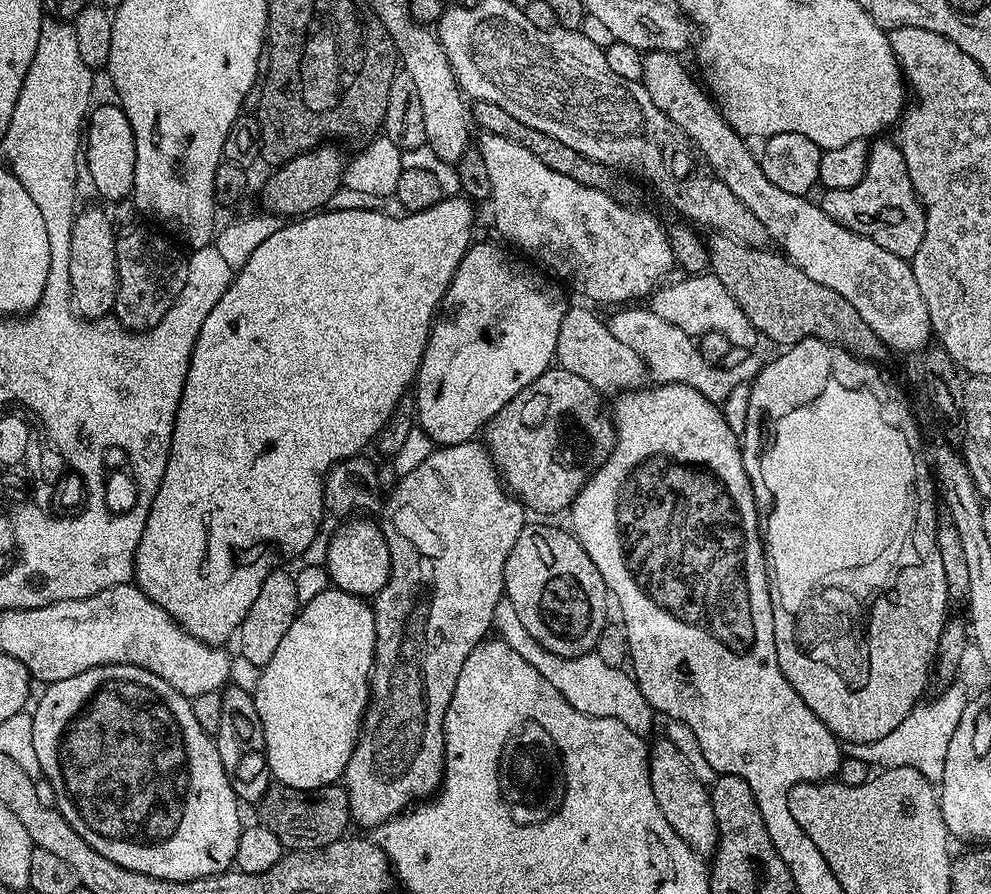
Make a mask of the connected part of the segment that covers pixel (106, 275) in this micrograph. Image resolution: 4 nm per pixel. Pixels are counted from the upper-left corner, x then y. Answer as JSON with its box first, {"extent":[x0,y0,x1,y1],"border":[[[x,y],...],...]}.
{"extent":[68,208,116,320],"border":[[[84,208],[75,213],[70,230],[68,269],[72,310],[86,320],[100,320],[116,306],[116,232],[100,208]]]}

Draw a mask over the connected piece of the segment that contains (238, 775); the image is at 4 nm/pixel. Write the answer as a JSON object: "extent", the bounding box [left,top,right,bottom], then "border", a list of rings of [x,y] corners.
{"extent":[214,686,270,805],"border":[[[231,686],[223,689],[220,701],[222,722],[214,734],[214,739],[218,758],[222,758],[222,770],[226,770],[226,778],[237,800],[245,805],[255,805],[270,786],[268,760],[264,757],[264,731],[258,718],[256,701],[253,693]]]}

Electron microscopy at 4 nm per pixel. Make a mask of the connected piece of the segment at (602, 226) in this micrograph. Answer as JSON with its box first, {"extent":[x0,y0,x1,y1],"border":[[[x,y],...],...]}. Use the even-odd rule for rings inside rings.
{"extent":[478,131,674,306],"border":[[[485,131],[483,135],[478,147],[486,161],[486,170],[490,170],[490,207],[496,219],[495,231],[500,231],[509,240],[509,245],[517,244],[522,251],[529,252],[533,261],[541,260],[545,269],[553,268],[561,276],[561,281],[569,280],[586,299],[597,300],[600,304],[616,304],[612,306],[627,305],[635,301],[632,300],[635,296],[644,296],[652,287],[655,289],[661,283],[659,280],[674,268],[669,229],[663,228],[650,213],[636,212],[640,210],[619,204],[602,190],[582,186],[582,182],[574,182],[574,178],[550,170],[550,166],[534,158],[527,143],[520,141],[519,144],[508,134]]]}

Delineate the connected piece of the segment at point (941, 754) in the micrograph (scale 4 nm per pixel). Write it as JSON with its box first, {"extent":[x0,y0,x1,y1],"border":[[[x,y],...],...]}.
{"extent":[851,682,969,778],"border":[[[952,682],[943,690],[941,696],[936,696],[933,700],[925,699],[916,704],[890,730],[890,734],[885,734],[878,738],[878,742],[866,742],[865,744],[851,745],[851,755],[862,758],[869,766],[875,766],[877,769],[886,768],[916,768],[922,775],[929,778],[939,778],[944,772],[944,759],[946,750],[950,746],[950,737],[954,735],[954,726],[958,726],[958,718],[962,718],[962,710],[968,705],[969,693],[964,693],[964,688],[959,682]]]}

